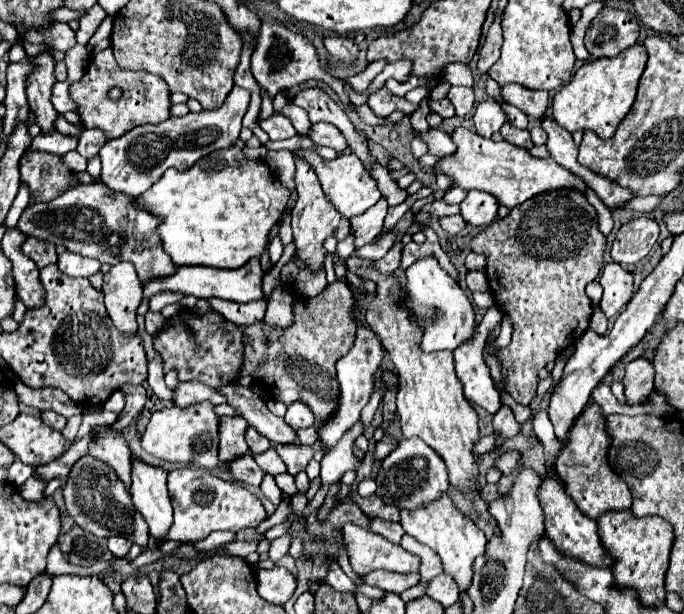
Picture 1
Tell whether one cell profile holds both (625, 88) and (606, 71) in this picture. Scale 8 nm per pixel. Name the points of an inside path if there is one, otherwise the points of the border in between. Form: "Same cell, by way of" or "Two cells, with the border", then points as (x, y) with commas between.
Same cell, by way of (619, 81)

